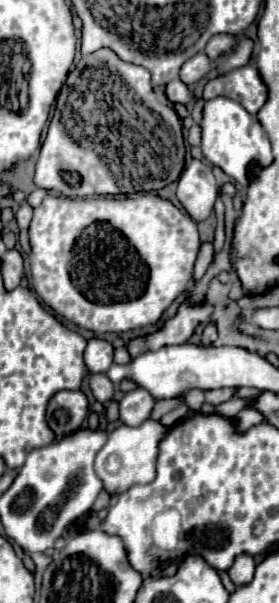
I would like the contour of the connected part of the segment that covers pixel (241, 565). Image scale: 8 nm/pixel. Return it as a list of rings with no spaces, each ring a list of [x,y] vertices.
[[[240,554],[232,568],[228,570],[228,576],[230,580],[236,584],[236,586],[246,586],[252,582],[254,578],[254,570],[256,570],[256,564],[254,564],[254,558],[248,556],[248,554]]]

